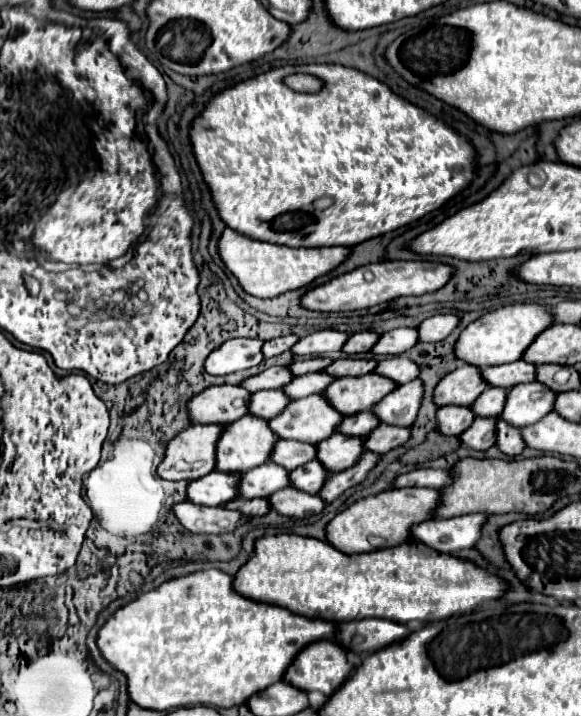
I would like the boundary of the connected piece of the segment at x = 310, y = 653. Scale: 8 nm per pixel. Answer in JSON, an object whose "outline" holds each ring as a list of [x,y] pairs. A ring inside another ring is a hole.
{"outline":[[[333,641],[313,643],[297,655],[295,663],[287,669],[285,679],[295,683],[301,691],[321,691],[331,695],[355,671],[347,653],[345,647]]]}

